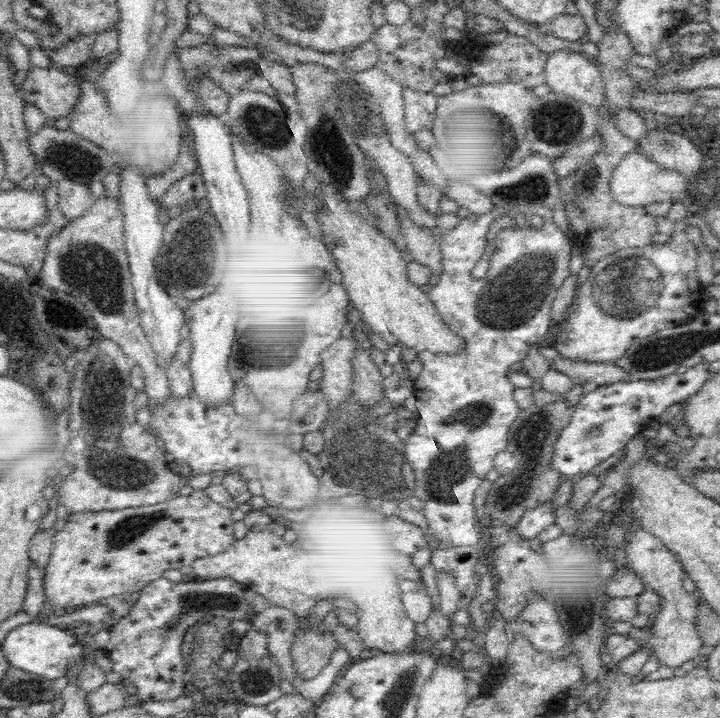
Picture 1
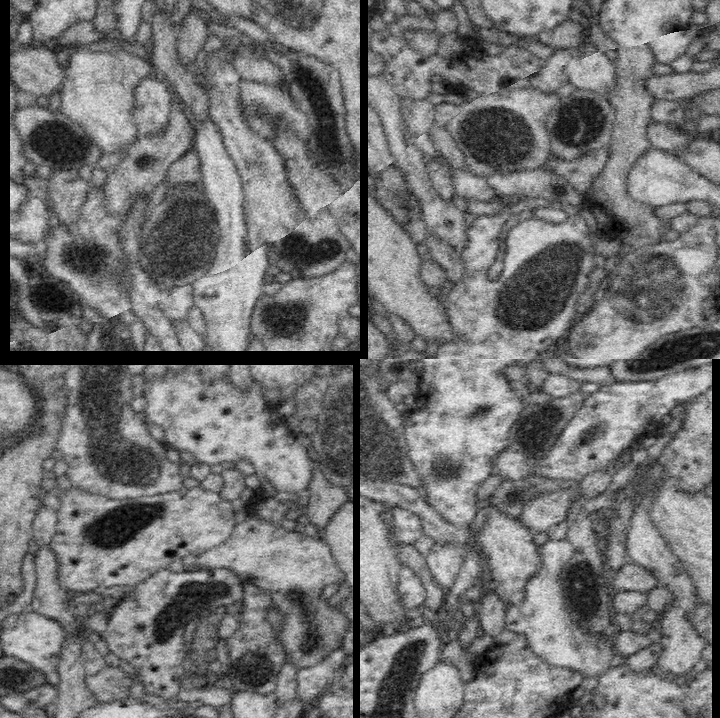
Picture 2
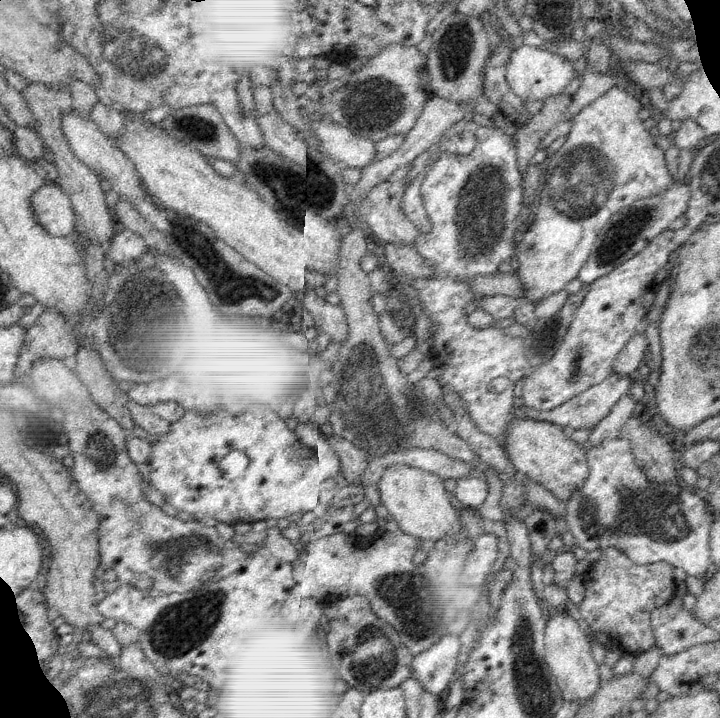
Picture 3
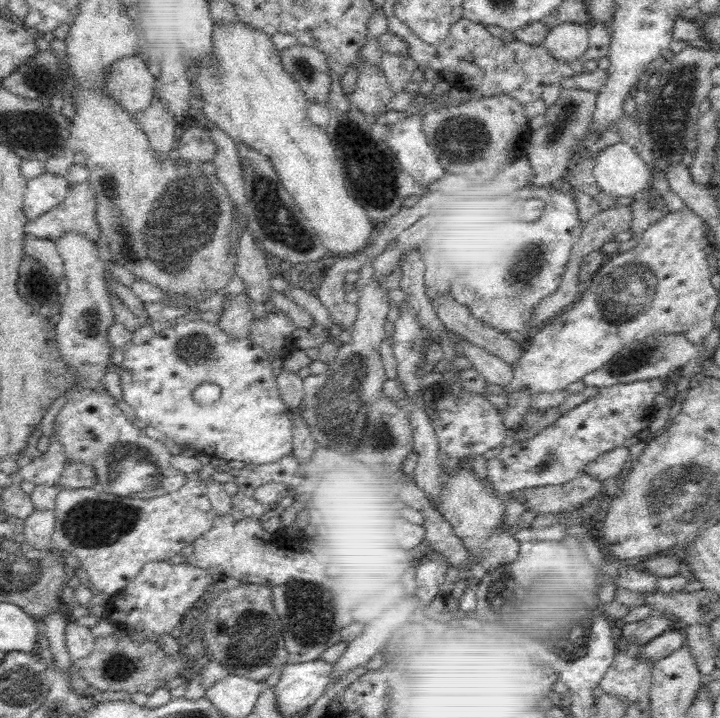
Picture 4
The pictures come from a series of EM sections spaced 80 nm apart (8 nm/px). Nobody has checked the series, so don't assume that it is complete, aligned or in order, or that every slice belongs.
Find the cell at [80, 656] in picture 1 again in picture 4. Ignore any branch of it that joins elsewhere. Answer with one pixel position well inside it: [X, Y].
[3, 627]

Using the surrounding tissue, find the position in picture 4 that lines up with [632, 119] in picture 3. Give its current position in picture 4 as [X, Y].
[699, 256]

